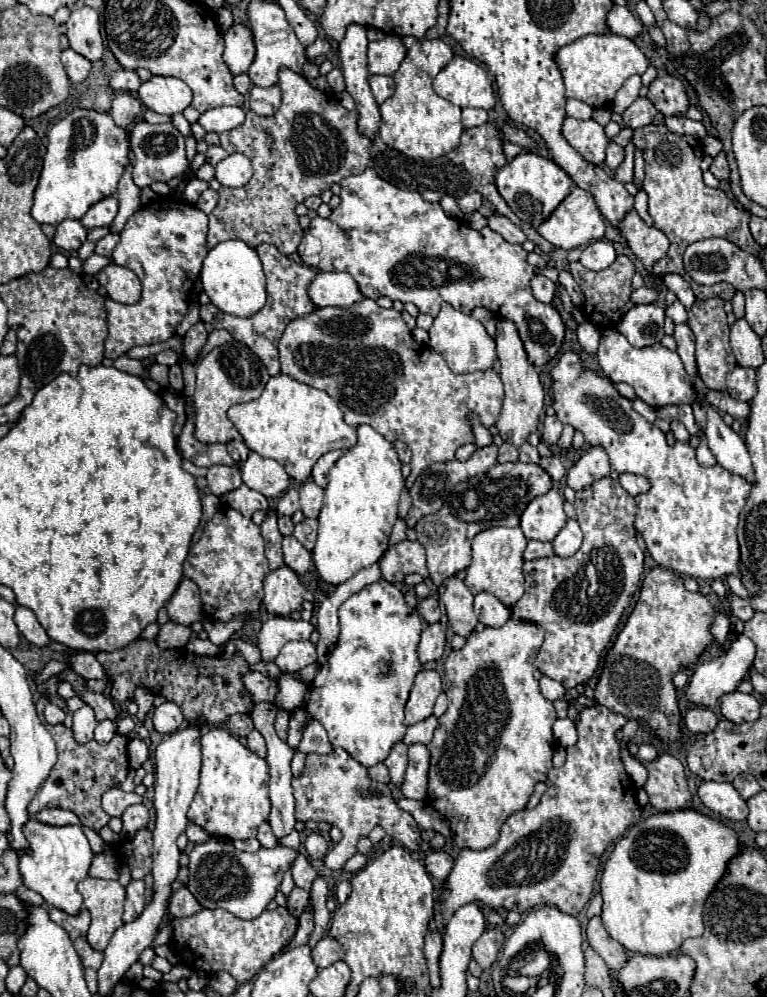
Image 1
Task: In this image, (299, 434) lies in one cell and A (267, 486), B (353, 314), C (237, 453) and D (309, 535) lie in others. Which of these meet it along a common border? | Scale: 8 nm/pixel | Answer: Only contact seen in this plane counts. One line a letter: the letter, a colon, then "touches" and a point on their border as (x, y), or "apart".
A: touches (276, 461)
B: touches (326, 393)
C: touches (244, 442)
D: apart

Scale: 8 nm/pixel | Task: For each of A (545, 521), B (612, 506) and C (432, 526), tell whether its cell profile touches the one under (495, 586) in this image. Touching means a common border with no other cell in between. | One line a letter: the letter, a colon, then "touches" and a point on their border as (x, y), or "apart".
A: touches (523, 533)
B: touches (523, 585)
C: touches (482, 531)

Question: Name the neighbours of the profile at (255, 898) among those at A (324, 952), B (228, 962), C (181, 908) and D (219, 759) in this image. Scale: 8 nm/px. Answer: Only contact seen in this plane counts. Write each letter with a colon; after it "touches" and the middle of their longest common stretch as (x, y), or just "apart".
A: apart
B: touches (233, 913)
C: touches (194, 896)
D: touches (222, 837)

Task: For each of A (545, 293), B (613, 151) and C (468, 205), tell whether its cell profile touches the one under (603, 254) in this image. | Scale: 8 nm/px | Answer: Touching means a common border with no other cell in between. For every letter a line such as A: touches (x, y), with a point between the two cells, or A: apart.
A: apart
B: apart
C: apart

